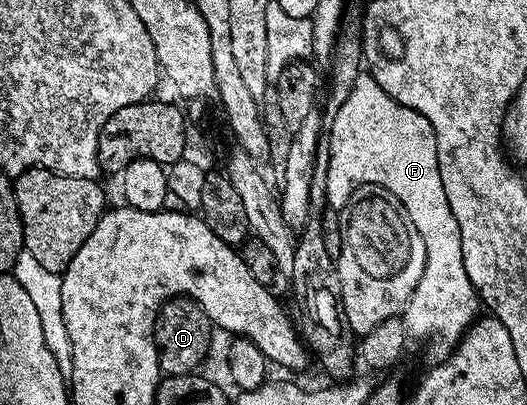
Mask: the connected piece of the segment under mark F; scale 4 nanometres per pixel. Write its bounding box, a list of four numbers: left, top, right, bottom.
[326,74,446,210]

